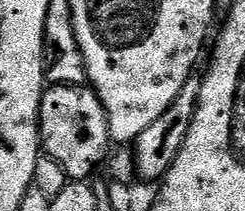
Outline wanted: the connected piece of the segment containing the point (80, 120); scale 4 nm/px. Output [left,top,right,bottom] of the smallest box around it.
[39,85,113,181]

